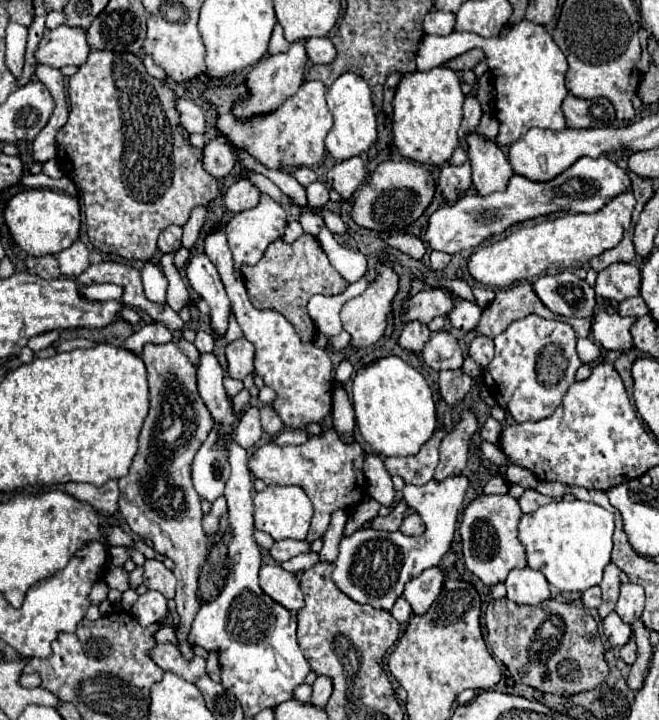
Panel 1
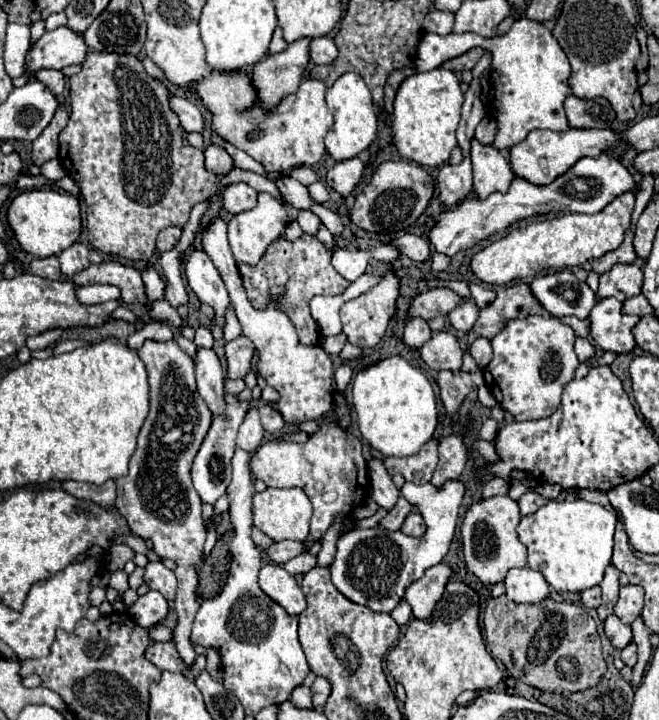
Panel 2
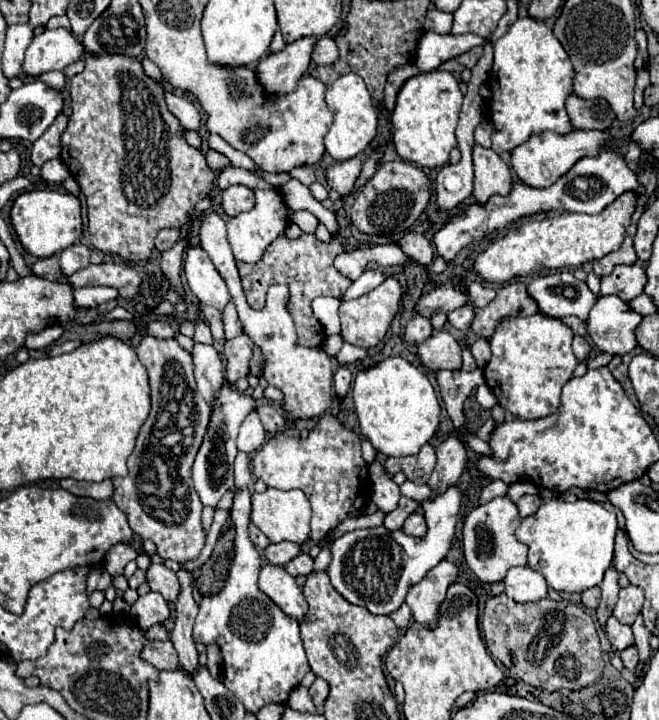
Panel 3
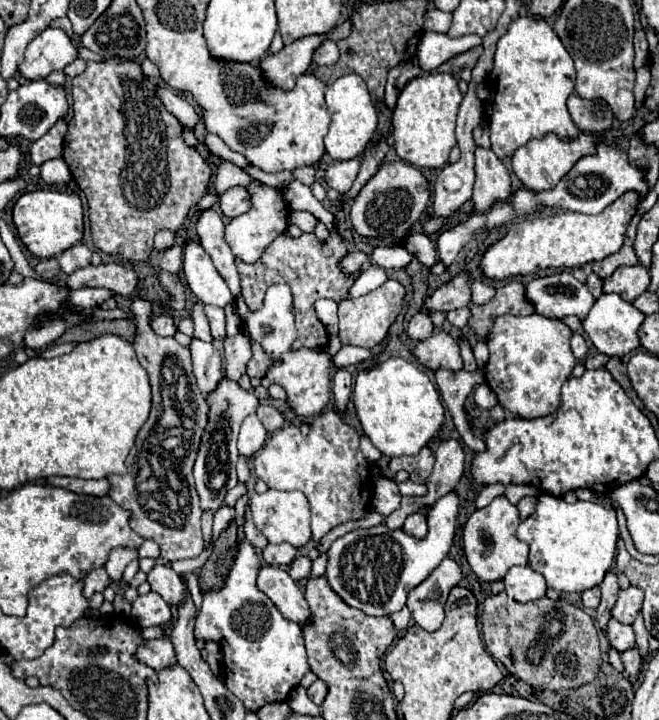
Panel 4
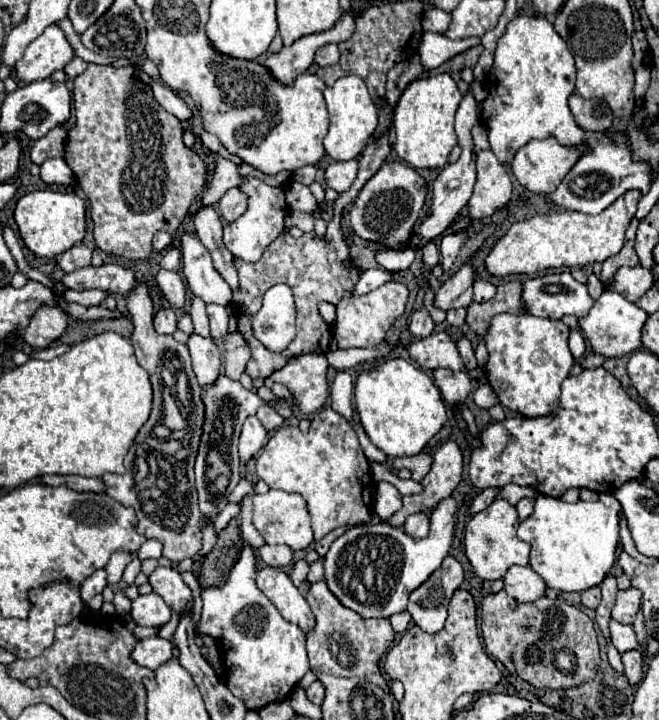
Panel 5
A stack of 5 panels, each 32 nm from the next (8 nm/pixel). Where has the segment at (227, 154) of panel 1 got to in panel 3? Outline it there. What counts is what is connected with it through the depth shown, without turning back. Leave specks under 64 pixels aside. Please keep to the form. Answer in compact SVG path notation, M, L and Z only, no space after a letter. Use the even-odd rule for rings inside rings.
M208 150L206 152L206 164L208 164L208 168L210 170L214 170L214 172L220 172L220 170L224 170L228 164L230 164L230 160L222 154L222 152L218 152L218 150Z

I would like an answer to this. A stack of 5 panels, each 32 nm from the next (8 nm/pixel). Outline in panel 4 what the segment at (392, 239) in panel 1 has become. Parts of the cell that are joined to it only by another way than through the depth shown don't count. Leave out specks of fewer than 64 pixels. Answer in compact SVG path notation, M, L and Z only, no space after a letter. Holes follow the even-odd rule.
M408 234L404 240L402 240L402 246L412 254L416 256L424 266L432 266L438 256L436 256L436 248L434 244L430 242L430 238L426 234Z

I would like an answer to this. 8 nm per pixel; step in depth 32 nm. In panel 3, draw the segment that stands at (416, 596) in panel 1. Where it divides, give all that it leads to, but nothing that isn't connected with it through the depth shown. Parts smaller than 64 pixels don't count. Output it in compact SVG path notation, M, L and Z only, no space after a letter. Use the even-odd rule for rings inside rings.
M442 560L436 568L428 572L424 580L420 580L408 590L406 604L410 606L416 622L428 628L436 626L440 616L438 606L446 598L446 590L456 580L456 576L458 576L458 568L452 562Z

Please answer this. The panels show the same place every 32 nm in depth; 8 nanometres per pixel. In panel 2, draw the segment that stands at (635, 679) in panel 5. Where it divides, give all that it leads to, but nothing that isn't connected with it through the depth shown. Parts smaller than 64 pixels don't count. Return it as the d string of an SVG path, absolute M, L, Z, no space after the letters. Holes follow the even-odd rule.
M630 642L626 648L620 650L620 660L630 668L636 664L636 644L634 642Z

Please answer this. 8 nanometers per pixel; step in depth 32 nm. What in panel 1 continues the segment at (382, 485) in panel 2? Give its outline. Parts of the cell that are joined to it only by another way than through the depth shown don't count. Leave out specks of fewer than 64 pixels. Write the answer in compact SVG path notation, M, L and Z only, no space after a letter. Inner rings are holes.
M364 452L364 478L368 480L370 496L378 500L382 506L390 506L396 500L390 474L386 472L380 456Z

